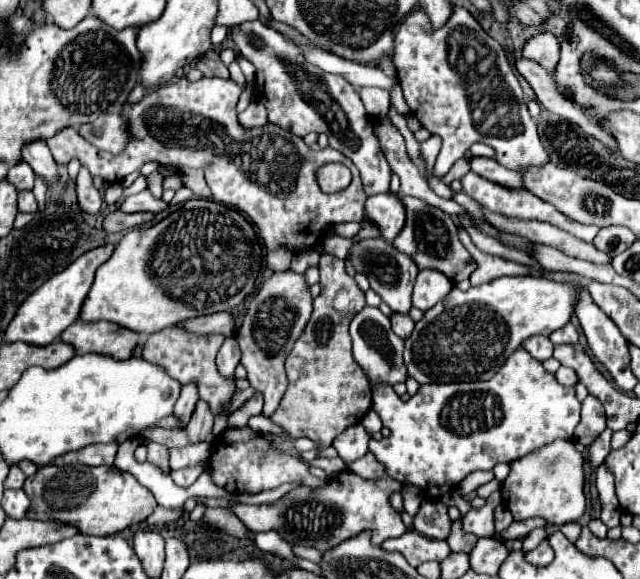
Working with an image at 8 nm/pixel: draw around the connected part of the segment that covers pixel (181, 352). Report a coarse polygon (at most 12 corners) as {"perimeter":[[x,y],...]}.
{"perimeter":[[181,328],[147,336],[143,358],[219,414],[235,392],[215,354],[221,334],[193,336]]}

